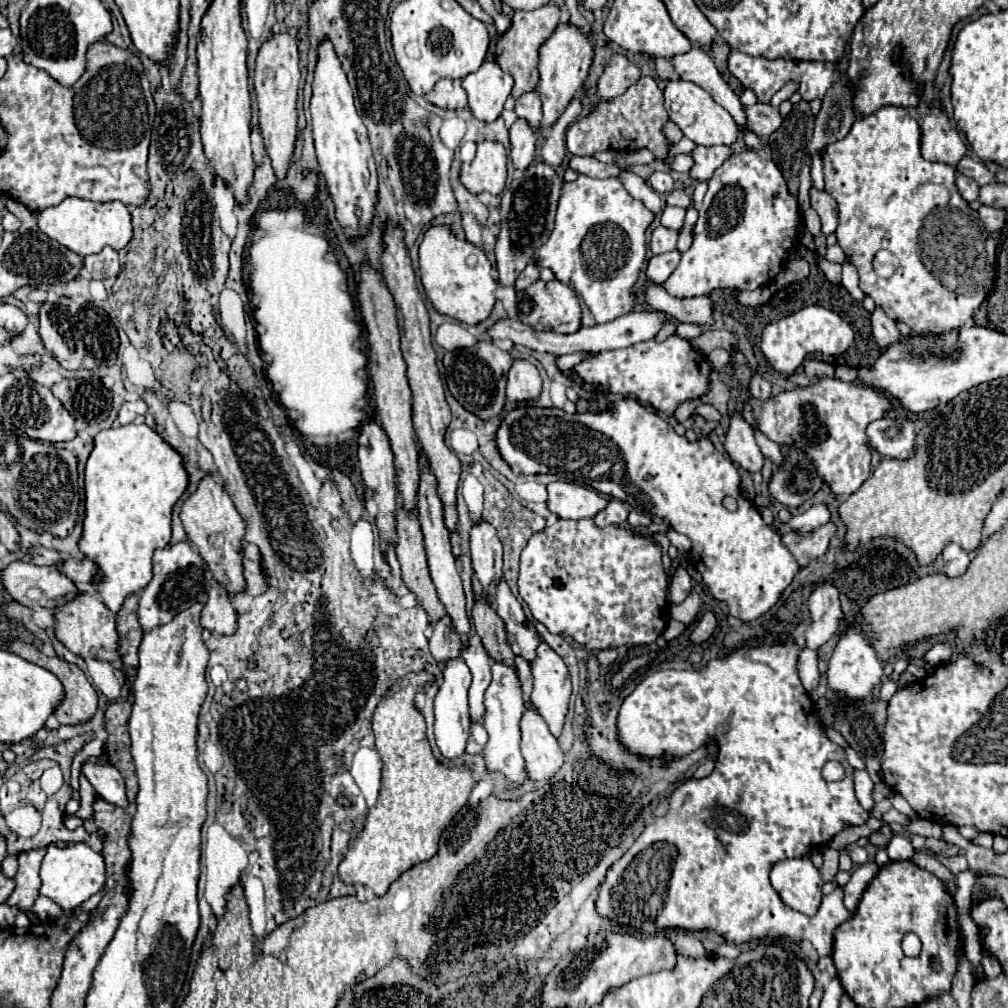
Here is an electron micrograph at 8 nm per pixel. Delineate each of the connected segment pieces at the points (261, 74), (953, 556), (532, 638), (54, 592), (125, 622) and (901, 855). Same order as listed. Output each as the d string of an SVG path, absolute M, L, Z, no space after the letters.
M273 35L265 41L257 55L257 69L255 69L255 93L259 103L259 131L271 159L271 167L277 179L285 179L291 167L291 157L295 151L297 141L297 89L299 89L299 53L297 41L283 35Z
M949 543L945 549L943 549L943 573L955 577L955 575L961 575L967 567L969 567L969 553L957 545L957 543Z
M505 579L497 587L495 611L505 623L507 643L513 655L521 655L527 663L533 663L537 659L537 647L541 645L541 637L535 625L525 617L521 603L511 595Z
M13 561L1 571L1 581L7 593L25 607L57 607L77 595L71 583L55 567L39 567L25 561Z
M129 595L127 603L123 603L123 609L117 615L117 633L119 633L119 655L123 669L137 669L137 649L143 639L143 629L137 619L137 595Z
M895 835L891 839L891 843L887 845L887 853L893 861L911 861L913 855L915 855L911 841L905 839L903 835Z

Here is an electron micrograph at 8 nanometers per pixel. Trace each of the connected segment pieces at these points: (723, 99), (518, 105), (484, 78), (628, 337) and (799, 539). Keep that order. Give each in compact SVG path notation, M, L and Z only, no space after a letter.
M691 49L687 55L677 55L675 59L671 59L671 63L675 65L675 71L679 73L679 77L683 81L691 81L691 83L703 87L713 97L715 103L719 103L721 107L725 107L731 113L731 117L735 119L739 131L743 133L743 141L749 149L755 149L755 151L769 149L769 145L749 127L747 113L745 113L739 97L723 81L723 77L719 75L709 53L705 53L701 49Z
M537 91L521 95L515 101L515 113L519 119L527 121L527 125L531 127L533 133L537 133L541 127L541 101L539 101Z
M485 61L475 73L463 79L463 89L469 95L469 107L475 119L491 123L503 111L503 103L513 89L513 77L495 61Z
M635 309L619 319L613 319L609 323L603 323L603 325L593 325L593 327L581 327L579 331L575 333L555 333L555 331L535 331L531 327L527 327L525 323L521 321L515 321L515 319L503 319L499 323L495 323L491 329L489 329L489 337L493 341L499 341L499 339L509 339L517 345L525 345L527 349L535 349L535 351L547 351L547 353L553 353L553 355L565 355L565 353L579 353L579 351L587 351L587 353L599 353L599 351L609 351L609 349L623 349L623 347L629 347L629 345L635 345L635 343L641 343L641 341L649 341L653 339L659 329L671 321L671 315L665 313L665 311L645 311L645 309Z
M833 521L813 529L809 533L789 531L783 535L783 545L795 555L799 567L807 567L809 561L825 555L835 531L837 531L837 525Z

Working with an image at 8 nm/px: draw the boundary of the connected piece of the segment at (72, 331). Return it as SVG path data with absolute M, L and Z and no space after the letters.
M67 297L39 307L39 337L51 357L65 369L93 369L101 363L113 365L119 347L117 329L103 309L93 303L77 305Z

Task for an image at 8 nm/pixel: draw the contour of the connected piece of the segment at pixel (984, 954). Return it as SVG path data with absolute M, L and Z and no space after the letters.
M987 949L981 951L981 967L983 967L983 973L987 977L995 977L995 975L1003 973L1003 967L1001 967L999 959L991 951L987 951Z

